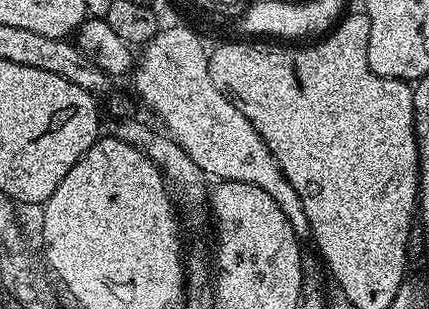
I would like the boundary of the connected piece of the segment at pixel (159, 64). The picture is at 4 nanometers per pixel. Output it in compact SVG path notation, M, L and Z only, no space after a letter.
M172 24L167 30L159 31L144 45L145 58L134 69L136 97L157 114L167 134L206 177L259 186L281 206L295 233L301 238L310 237L309 218L305 218L300 195L283 175L256 128L214 86L209 74L209 50L203 43L202 37L193 35L182 24Z

